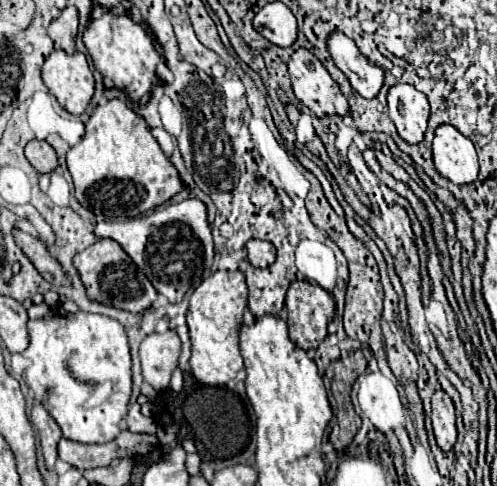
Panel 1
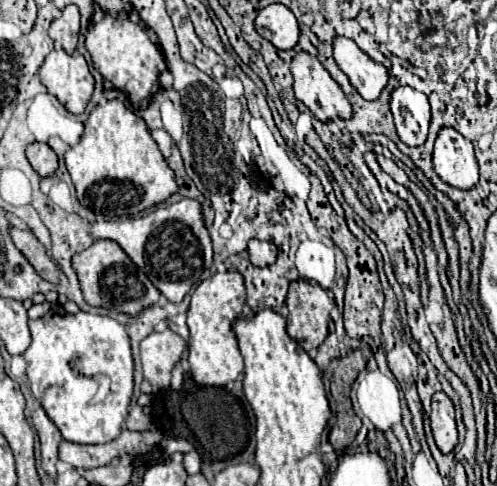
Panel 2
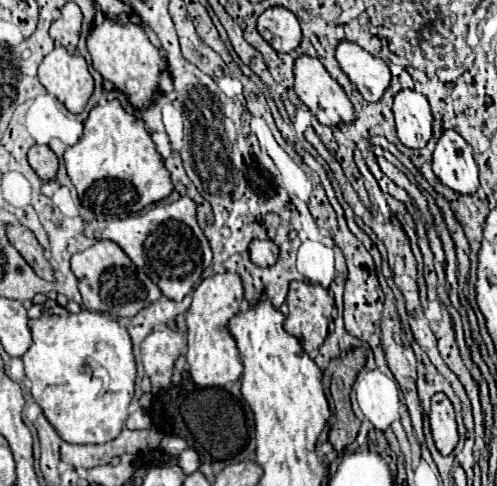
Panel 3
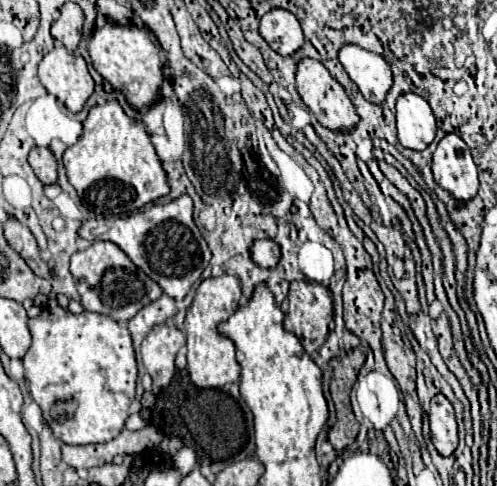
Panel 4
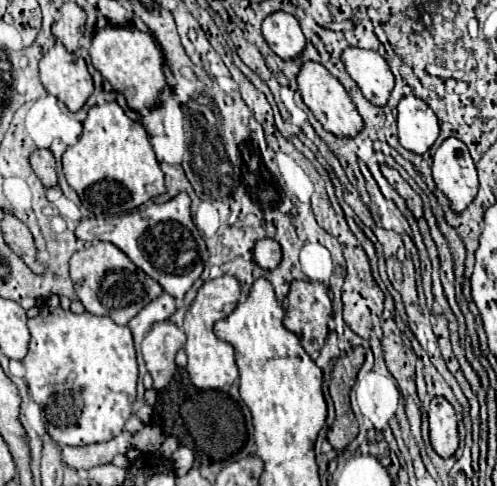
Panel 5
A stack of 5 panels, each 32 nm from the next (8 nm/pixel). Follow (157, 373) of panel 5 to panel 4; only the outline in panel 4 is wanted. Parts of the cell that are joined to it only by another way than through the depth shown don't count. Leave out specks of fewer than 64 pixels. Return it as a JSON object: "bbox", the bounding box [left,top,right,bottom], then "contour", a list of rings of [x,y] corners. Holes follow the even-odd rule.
{"bbox":[142,324,186,392],"contour":[[[158,324],[142,342],[142,362],[152,376],[154,392],[166,388],[176,372],[174,358],[178,350],[186,344],[184,332],[170,324]]]}

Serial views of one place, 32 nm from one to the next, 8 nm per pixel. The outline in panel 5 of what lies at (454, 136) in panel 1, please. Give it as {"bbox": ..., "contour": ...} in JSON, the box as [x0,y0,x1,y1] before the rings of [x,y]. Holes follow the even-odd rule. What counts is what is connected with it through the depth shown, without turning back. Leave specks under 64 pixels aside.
{"bbox":[432,138,478,214],"contour":[[[446,138],[434,154],[432,176],[436,188],[450,200],[450,210],[462,214],[478,192],[478,178],[472,156],[464,142]]]}

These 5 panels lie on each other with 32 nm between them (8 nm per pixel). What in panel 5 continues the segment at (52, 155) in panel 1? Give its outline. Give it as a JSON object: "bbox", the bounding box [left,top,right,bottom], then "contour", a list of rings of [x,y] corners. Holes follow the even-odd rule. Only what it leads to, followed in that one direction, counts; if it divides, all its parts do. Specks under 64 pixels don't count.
{"bbox":[30,150,56,188],"contour":[[[36,150],[30,156],[30,164],[46,188],[56,186],[56,162],[50,150]]]}

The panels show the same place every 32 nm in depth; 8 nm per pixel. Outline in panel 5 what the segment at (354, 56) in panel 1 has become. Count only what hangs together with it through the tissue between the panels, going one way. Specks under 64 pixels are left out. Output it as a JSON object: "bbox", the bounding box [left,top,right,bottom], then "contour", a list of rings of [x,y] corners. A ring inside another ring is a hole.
{"bbox":[342,48,394,108],"contour":[[[362,48],[344,50],[342,60],[348,74],[360,86],[364,98],[374,106],[384,108],[394,88],[394,74],[390,72],[386,60],[378,52]]]}

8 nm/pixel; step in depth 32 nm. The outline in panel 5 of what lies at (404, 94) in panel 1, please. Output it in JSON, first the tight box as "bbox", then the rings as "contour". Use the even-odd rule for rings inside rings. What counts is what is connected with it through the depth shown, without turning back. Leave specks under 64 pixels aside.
{"bbox":[398,96,440,154],"contour":[[[406,96],[398,104],[398,138],[400,144],[414,152],[426,154],[440,136],[440,124],[432,108],[416,98]]]}

